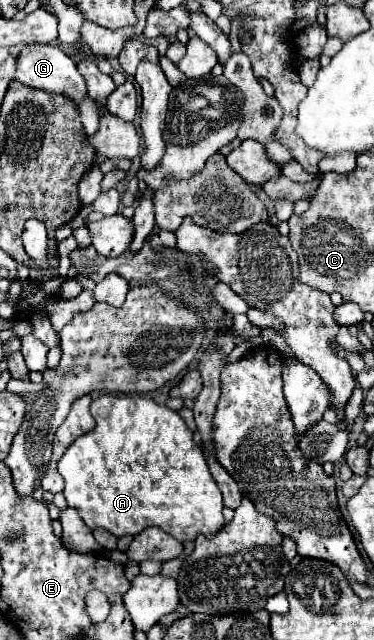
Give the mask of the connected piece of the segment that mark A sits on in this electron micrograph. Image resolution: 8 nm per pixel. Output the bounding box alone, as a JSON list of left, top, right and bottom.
[58,395,226,543]

